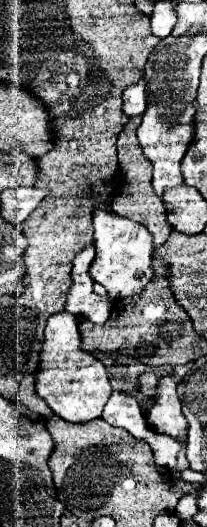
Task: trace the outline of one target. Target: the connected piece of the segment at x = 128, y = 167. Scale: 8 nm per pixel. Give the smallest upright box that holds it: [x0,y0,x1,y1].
[110,142,172,246]

